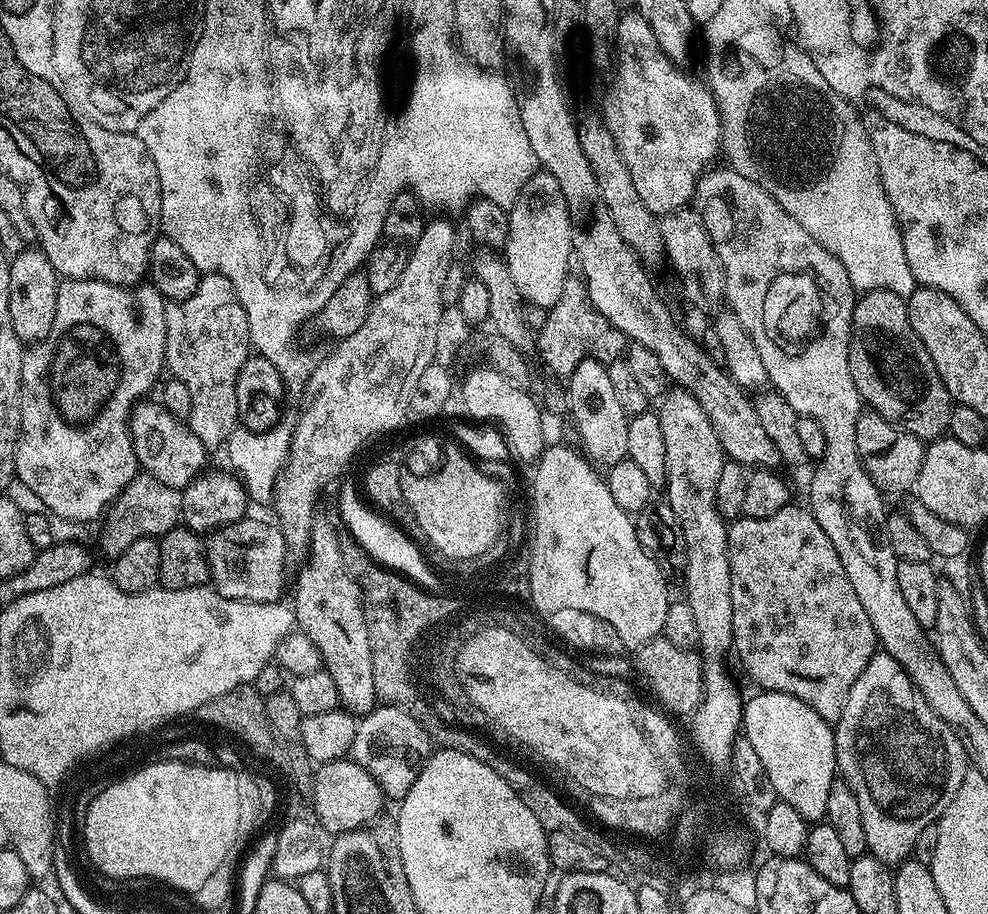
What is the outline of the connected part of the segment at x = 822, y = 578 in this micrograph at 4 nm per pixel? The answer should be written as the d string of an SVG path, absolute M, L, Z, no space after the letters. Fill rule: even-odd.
M787 506L778 510L776 514L770 514L766 518L754 518L744 516L737 518L728 524L728 557L730 558L730 602L734 606L734 622L732 623L732 648L734 652L740 655L740 662L748 671L748 676L754 683L760 684L761 689L770 692L781 692L782 694L790 694L794 698L798 698L802 702L806 702L810 706L810 710L814 710L818 715L830 725L835 725L836 719L842 714L842 706L846 702L846 698L850 694L850 686L854 686L854 682L858 682L858 674L862 674L862 670L866 670L866 662L870 662L870 658L875 656L878 651L878 641L876 639L876 631L870 622L870 618L866 618L866 610L862 610L862 602L858 602L858 594L854 594L854 586L850 586L850 578L846 578L846 570L842 570L842 562L840 555L834 550L834 546L830 542L830 538L826 538L826 530L822 530L822 526L818 526L818 522L812 517L811 511L807 507L793 508Z

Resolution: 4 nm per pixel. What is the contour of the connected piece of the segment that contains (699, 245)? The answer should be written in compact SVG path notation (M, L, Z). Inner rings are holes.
M686 207L659 217L659 222L667 263L672 263L673 270L680 275L685 298L694 307L715 313L724 300L724 271L702 218L691 207Z

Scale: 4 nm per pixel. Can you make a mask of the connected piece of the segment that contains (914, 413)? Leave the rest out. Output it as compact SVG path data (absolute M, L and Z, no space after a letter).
M878 290L857 299L848 337L848 365L860 399L871 411L925 442L939 440L947 433L954 401L926 354L922 338L910 326L905 297Z

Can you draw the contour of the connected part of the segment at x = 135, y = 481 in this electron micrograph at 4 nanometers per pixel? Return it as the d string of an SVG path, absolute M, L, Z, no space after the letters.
M147 474L136 475L106 513L106 519L103 521L105 550L112 552L111 554L119 554L126 550L126 546L130 546L130 542L138 542L138 538L164 537L168 531L181 523L180 493L181 489L166 486L158 482L158 478Z

